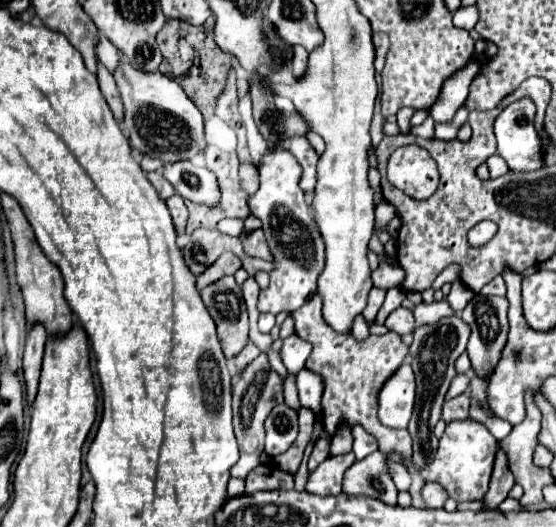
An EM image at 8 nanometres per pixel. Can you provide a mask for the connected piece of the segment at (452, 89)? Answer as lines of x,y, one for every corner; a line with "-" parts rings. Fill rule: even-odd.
484,54
476,56
474,64
470,64
470,68
464,68
462,72
458,72
458,76
450,76
450,80
446,80
446,84
442,86
442,96
438,96
438,104
432,106
434,122
450,122
452,120
456,110
462,106
462,102
468,96
470,82
472,82
474,74
480,70
482,58
484,58

